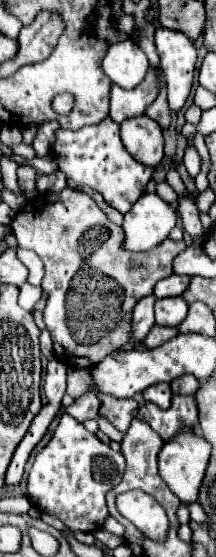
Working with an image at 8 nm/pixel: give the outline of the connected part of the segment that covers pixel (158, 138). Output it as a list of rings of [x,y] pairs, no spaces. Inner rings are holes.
[[[145,114],[121,122],[121,140],[127,152],[145,166],[157,166],[163,160],[161,126]]]

